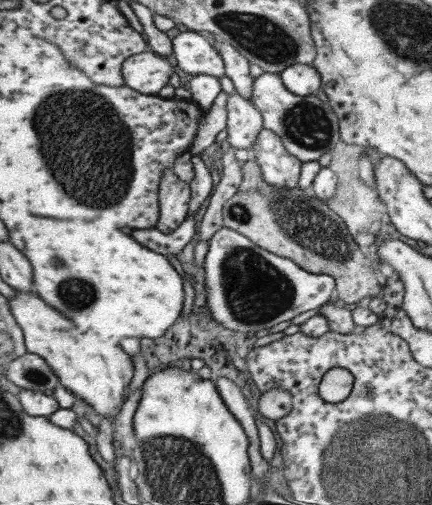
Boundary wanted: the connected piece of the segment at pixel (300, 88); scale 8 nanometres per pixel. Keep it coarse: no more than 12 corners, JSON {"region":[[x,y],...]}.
{"region":[[296,63],[278,74],[283,86],[306,97],[320,90],[311,64]]}

